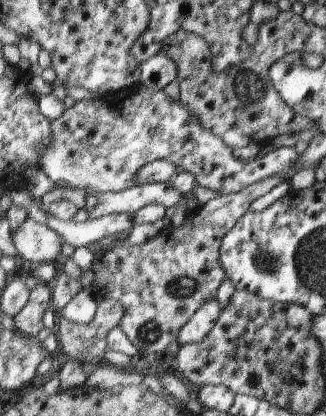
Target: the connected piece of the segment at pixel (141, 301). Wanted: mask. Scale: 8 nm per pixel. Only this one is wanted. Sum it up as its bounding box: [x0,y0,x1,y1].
[89,174,283,356]

